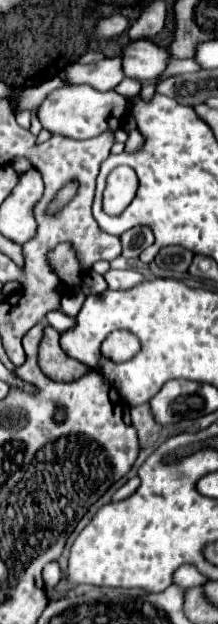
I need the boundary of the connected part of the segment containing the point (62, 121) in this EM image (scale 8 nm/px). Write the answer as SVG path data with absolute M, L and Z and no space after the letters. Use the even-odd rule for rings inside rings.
M63 86L55 92L51 92L43 104L39 106L39 120L43 128L47 128L53 134L85 140L99 136L107 130L117 130L123 124L125 114L129 112L129 100L117 94L115 90L95 90L93 86Z

